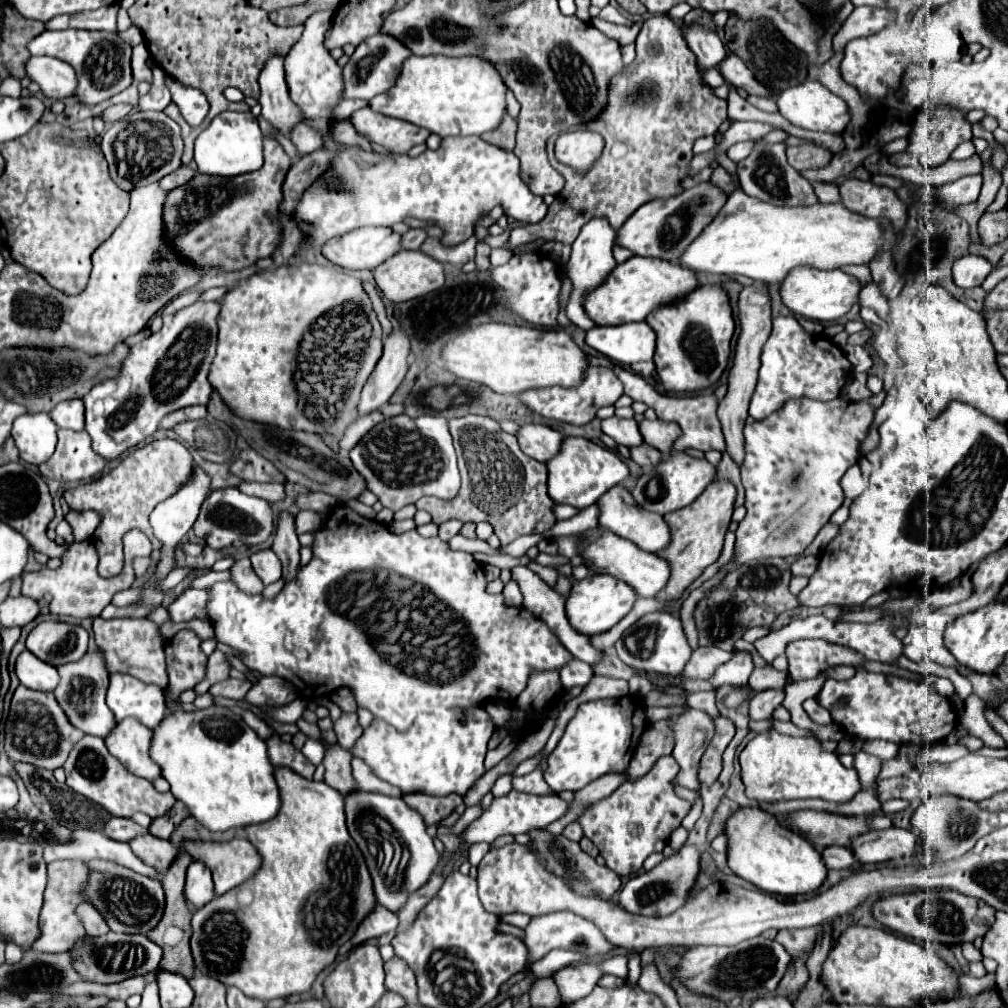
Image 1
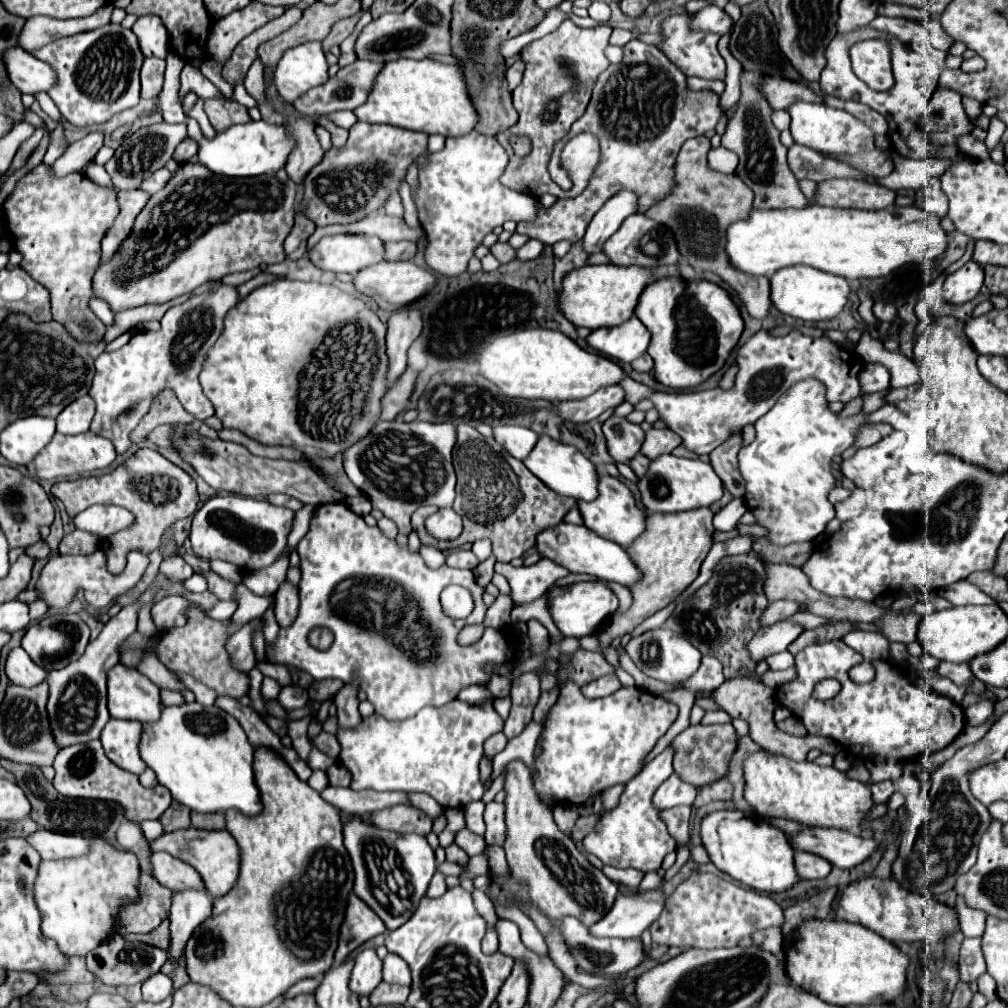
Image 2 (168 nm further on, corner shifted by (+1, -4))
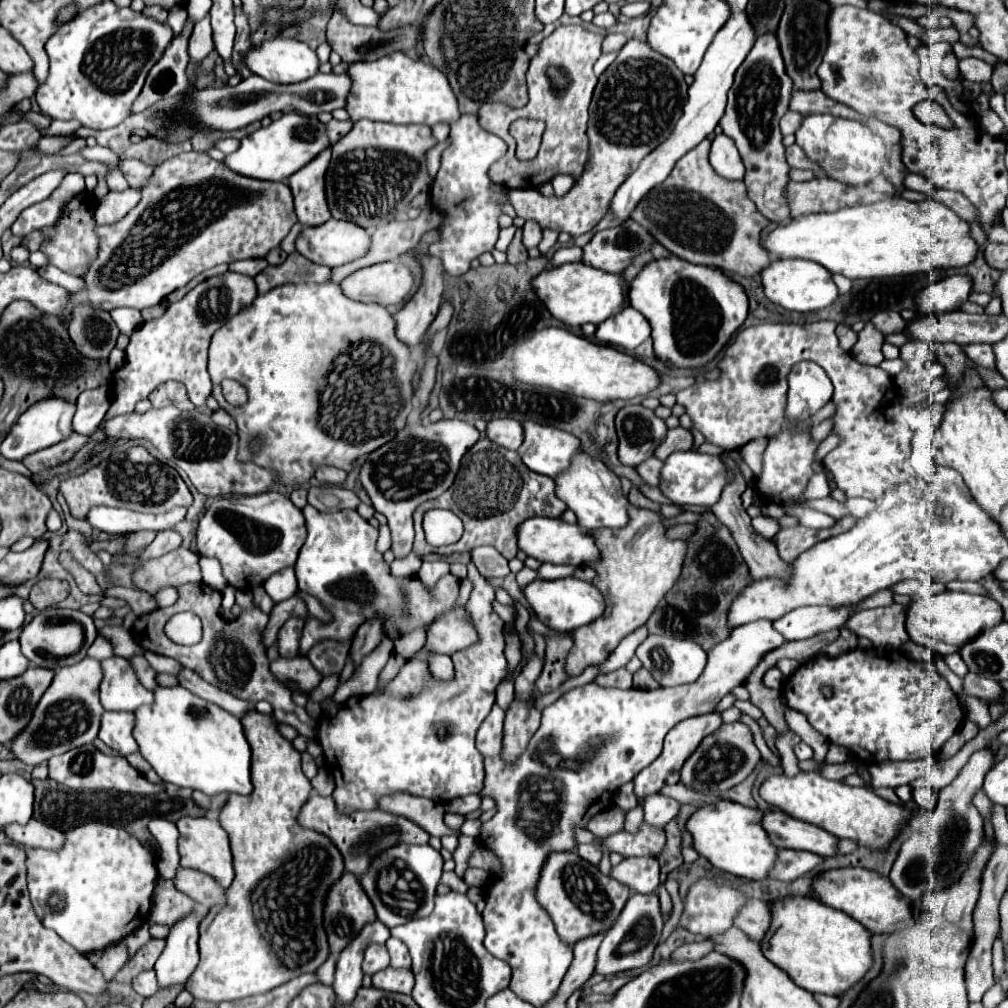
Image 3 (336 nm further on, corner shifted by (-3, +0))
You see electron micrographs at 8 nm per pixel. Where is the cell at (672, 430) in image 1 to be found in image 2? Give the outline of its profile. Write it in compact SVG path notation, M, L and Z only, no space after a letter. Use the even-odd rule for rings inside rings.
M652 428L652 430L646 432L644 444L642 444L642 454L648 456L650 460L656 460L658 456L672 452L680 444L682 444L682 438L678 434L674 434L672 430Z

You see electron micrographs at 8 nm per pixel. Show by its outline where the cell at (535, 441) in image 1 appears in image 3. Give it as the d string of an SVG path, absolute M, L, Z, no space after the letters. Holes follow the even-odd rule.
M512 418L490 420L486 426L486 436L490 442L496 442L498 446L504 446L508 450L518 450L524 440L524 432L522 432L520 422L512 420Z

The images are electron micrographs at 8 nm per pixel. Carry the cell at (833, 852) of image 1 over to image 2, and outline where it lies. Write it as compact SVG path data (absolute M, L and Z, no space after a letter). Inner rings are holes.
M798 850L796 852L796 866L798 866L798 874L800 878L804 880L810 880L810 878L826 878L832 870L832 864L816 854L810 854L810 852L804 852L804 850Z

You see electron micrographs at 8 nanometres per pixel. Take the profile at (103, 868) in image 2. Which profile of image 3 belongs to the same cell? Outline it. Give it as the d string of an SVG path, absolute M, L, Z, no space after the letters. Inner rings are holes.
M88 822L84 826L76 826L64 834L64 846L60 850L26 850L26 868L28 868L28 892L38 914L40 922L54 930L62 940L74 946L80 954L90 954L108 948L114 942L120 942L132 930L142 926L150 916L154 882L158 878L156 860L152 852L148 852L138 838L132 838L126 830L118 826Z

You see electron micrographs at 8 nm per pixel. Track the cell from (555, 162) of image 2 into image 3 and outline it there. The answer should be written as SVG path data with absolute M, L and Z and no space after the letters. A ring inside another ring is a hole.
M626 42L594 88L588 120L590 154L584 172L566 196L560 198L546 198L536 188L511 189L508 196L516 216L536 220L542 228L568 232L570 236L592 230L608 212L610 200L620 184L638 168L638 162L670 136L674 124L682 116L684 102L684 74L668 58L646 46L646 42Z

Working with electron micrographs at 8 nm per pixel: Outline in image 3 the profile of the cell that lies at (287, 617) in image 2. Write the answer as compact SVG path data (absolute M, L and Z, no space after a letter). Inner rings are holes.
M290 618L278 632L278 652L280 658L296 658L300 656L300 634L302 634L304 622L300 618Z

